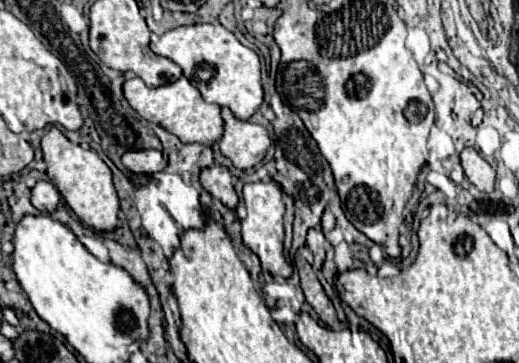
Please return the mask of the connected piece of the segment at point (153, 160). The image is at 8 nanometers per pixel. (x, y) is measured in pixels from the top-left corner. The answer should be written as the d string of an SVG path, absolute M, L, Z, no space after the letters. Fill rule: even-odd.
M150 149L150 151L128 151L122 157L122 163L128 171L136 173L136 175L152 175L158 173L166 167L164 157L160 151Z

